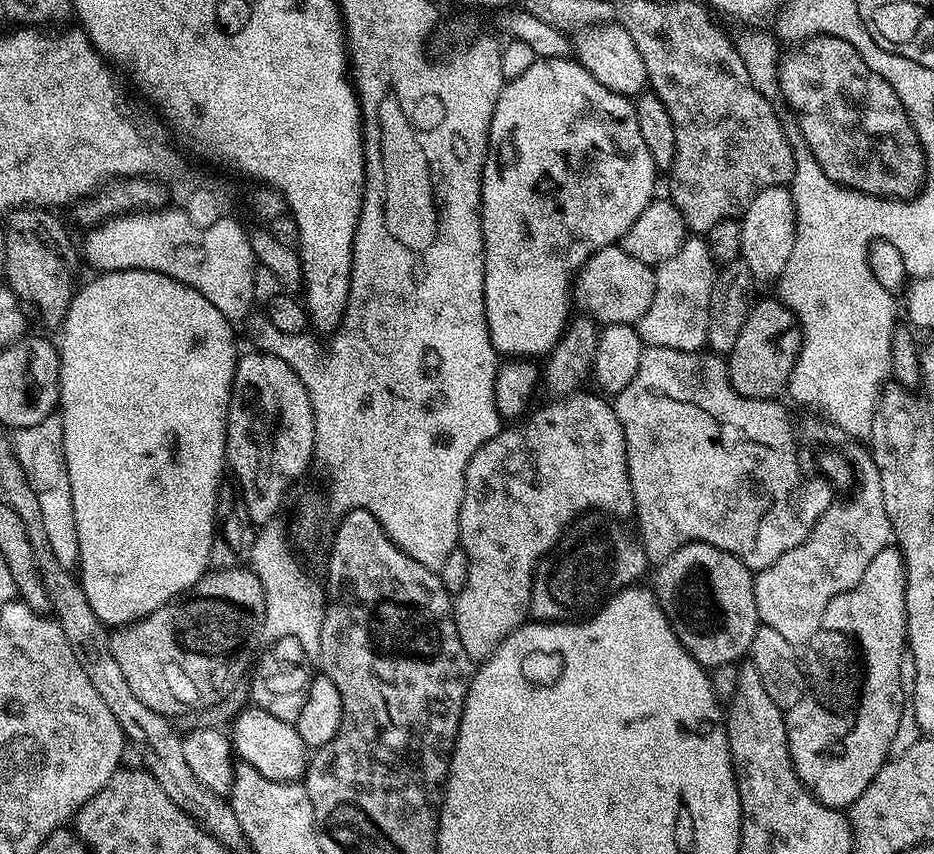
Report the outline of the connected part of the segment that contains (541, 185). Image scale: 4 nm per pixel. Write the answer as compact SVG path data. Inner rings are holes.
M563 56L562 58L546 58L545 60L536 58L526 70L526 74L522 74L518 78L507 81L504 89L498 94L498 102L494 106L494 118L490 122L490 134L488 135L488 156L484 160L484 169L480 175L480 225L482 226L482 238L484 239L484 301L486 302L486 322L488 323L488 333L492 339L497 353L504 358L540 358L547 357L555 345L559 342L564 333L570 317L574 312L573 301L573 283L580 268L587 262L589 258L596 252L602 250L603 247L610 247L617 242L623 241L624 236L630 230L630 226L634 226L638 214L642 214L642 210L646 210L646 206L657 195L656 192L656 176L658 170L654 166L654 158L650 156L650 149L646 146L645 139L642 138L642 126L638 126L638 114L636 113L636 105L629 97L622 94L614 94L614 90L608 90L606 86L602 86L602 82L598 82L598 78L594 78L594 74L590 74L590 70L586 70L580 64L579 60Z

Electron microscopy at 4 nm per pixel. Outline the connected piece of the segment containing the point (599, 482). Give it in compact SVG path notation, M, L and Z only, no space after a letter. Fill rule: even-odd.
M586 391L553 399L550 402L553 404L544 405L533 416L525 415L511 426L501 427L497 436L479 448L466 466L459 547L469 559L469 573L466 586L454 596L452 613L458 626L458 638L462 638L462 647L473 662L487 660L515 628L529 619L530 590L536 568L577 516L602 512L628 518L635 513L622 422L618 422L615 407L609 401L607 404L603 395Z

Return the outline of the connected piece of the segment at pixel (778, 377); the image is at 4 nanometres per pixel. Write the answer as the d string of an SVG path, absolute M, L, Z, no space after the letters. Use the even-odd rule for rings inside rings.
M779 298L760 300L757 304L755 301L748 309L746 322L742 322L742 334L738 334L734 350L726 356L728 377L734 390L746 398L771 400L779 397L779 392L783 393L788 387L803 341L798 318Z

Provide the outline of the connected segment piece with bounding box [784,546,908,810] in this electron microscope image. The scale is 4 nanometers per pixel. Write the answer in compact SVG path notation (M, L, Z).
M889 546L878 554L874 554L874 562L870 562L870 566L866 566L866 574L862 574L862 578L858 578L858 586L854 586L850 590L846 590L834 597L826 606L820 624L828 624L828 628L844 628L844 632L856 632L856 636L860 636L860 644L864 644L864 652L868 652L868 688L864 688L864 708L860 708L860 720L856 720L856 732L852 732L852 736L848 736L848 744L844 744L844 752L840 752L840 756L836 756L836 760L828 760L828 756L820 756L820 708L816 708L816 704L804 704L800 700L798 706L787 709L784 725L786 726L786 738L790 746L790 758L793 766L796 767L796 773L800 781L812 791L813 798L818 802L822 802L831 808L847 810L851 808L852 803L862 794L862 790L866 790L866 786L870 786L874 774L878 774L878 770L890 758L890 742L894 742L894 734L898 730L898 722L906 710L906 693L900 685L900 663L906 654L908 642L908 627L906 626L906 570L904 569L904 560L900 556L899 547Z

